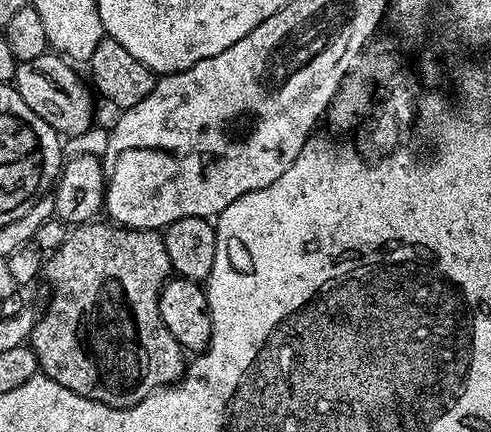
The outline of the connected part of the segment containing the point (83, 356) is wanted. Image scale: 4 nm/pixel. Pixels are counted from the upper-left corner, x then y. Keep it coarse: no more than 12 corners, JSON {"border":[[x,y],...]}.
{"border":[[73,226],[30,346],[107,407],[179,383],[160,231]]}

